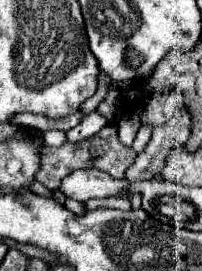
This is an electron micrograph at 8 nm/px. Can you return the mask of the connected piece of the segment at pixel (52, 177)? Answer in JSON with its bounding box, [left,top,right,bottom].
[39,125,137,191]

